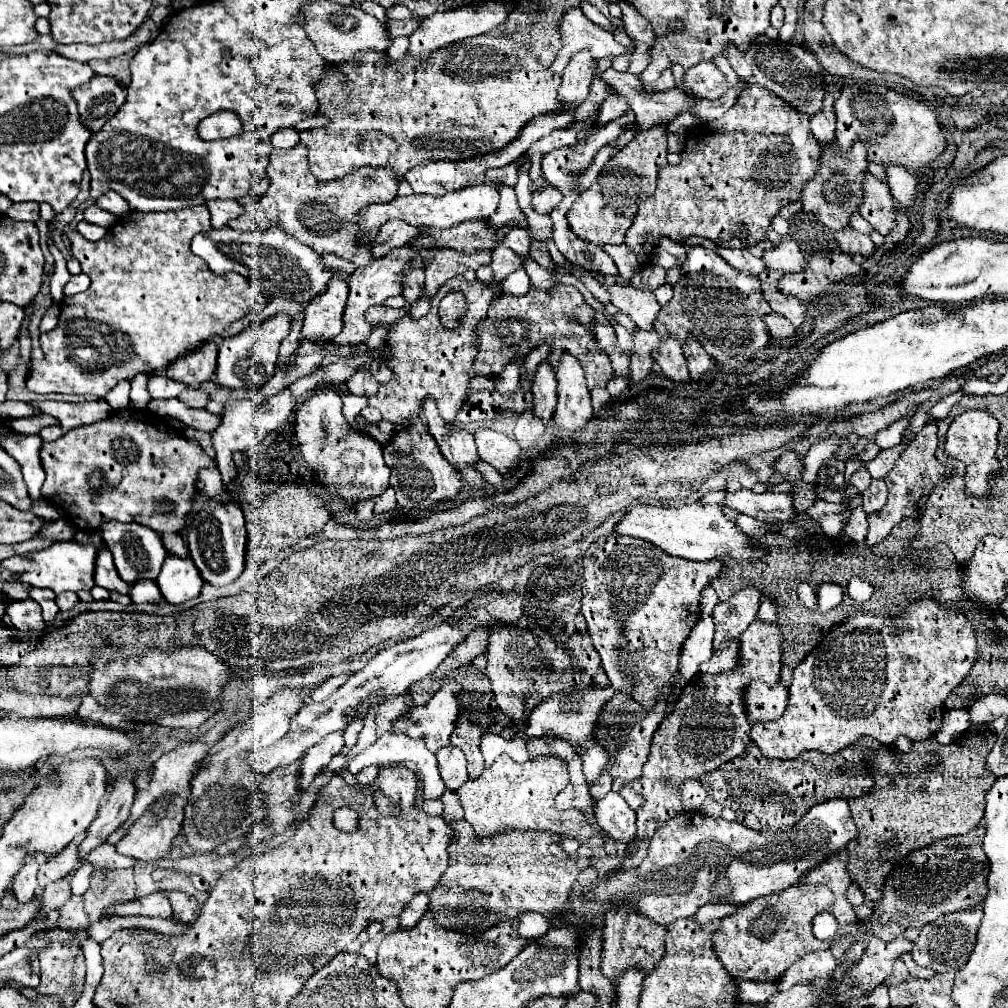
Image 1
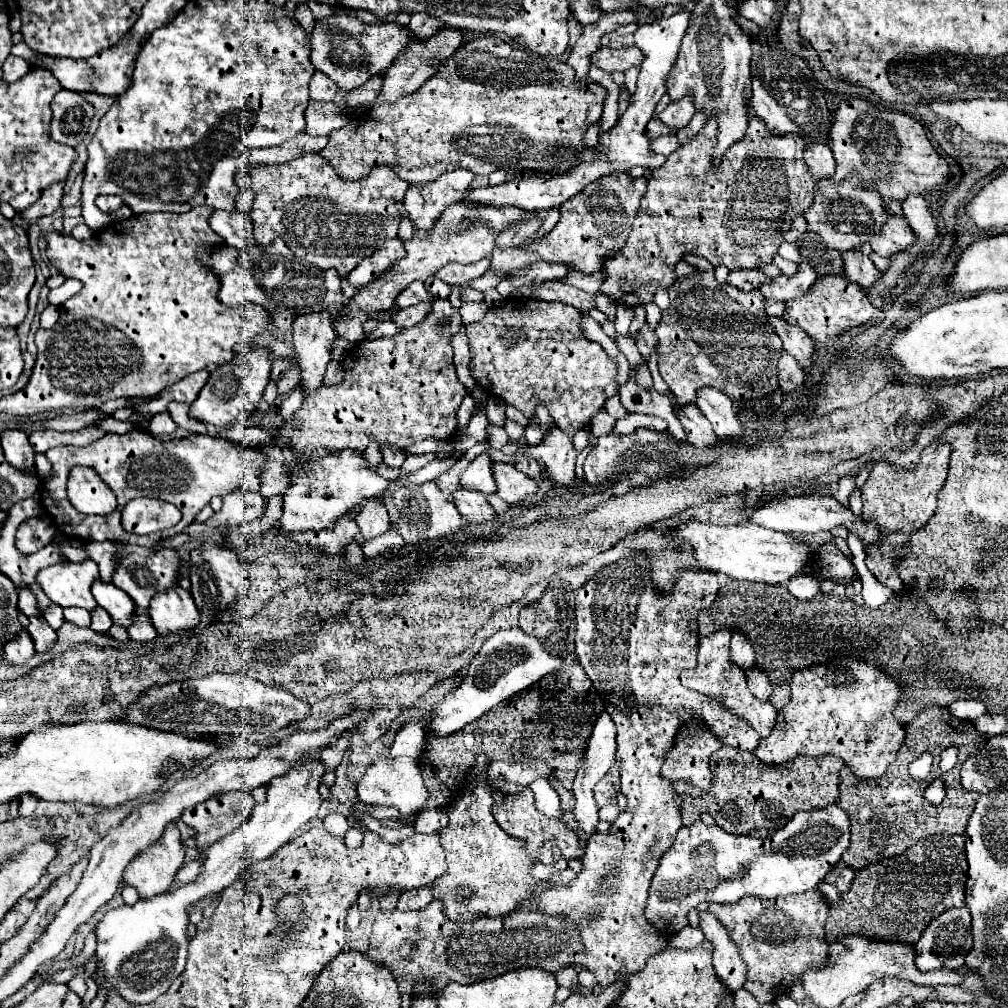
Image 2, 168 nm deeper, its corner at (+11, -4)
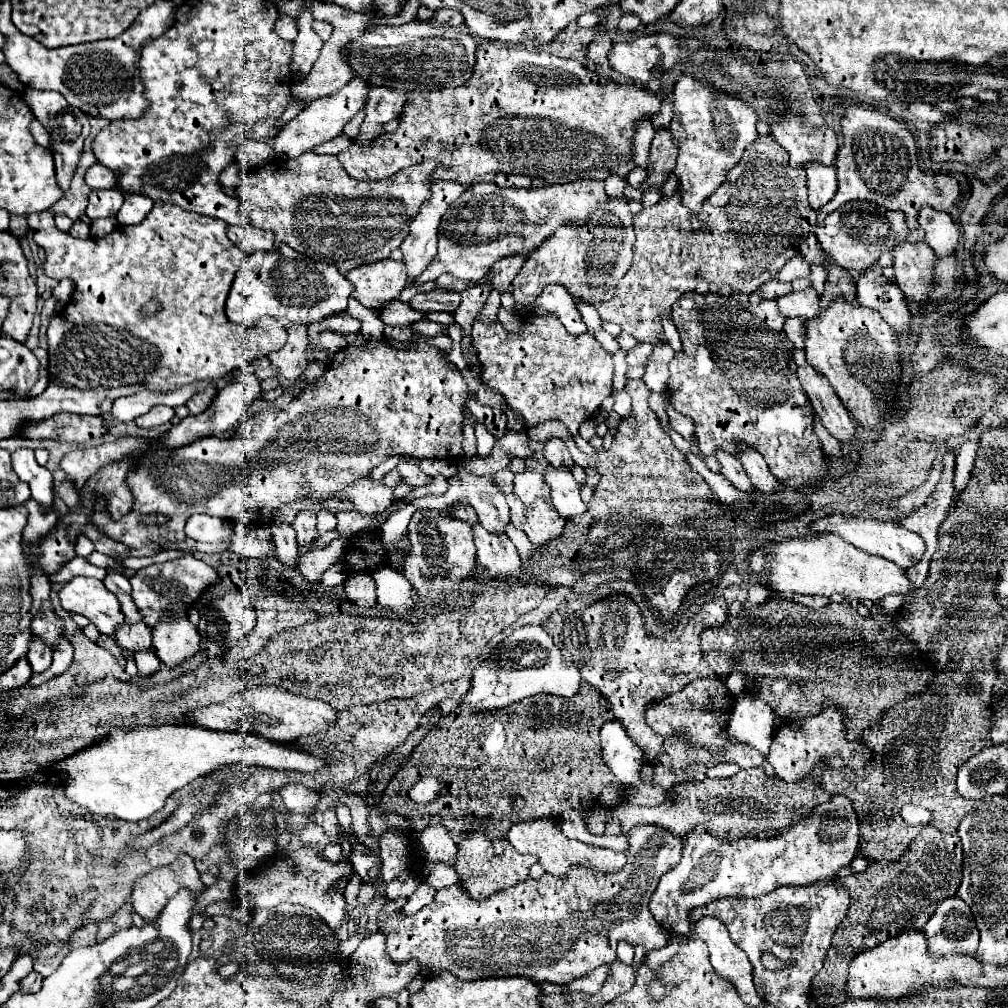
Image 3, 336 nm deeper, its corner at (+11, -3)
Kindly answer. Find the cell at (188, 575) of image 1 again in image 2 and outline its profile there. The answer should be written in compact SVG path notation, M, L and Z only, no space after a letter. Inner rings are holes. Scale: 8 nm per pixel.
M175 586L165 594L157 594L149 606L149 618L161 636L177 634L199 626L199 612L187 590Z

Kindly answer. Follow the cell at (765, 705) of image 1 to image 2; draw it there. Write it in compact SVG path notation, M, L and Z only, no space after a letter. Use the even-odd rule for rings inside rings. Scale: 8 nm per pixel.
M641 556L625 558L613 566L603 568L595 578L591 578L585 586L577 590L575 600L575 616L577 616L577 632L575 632L575 646L577 658L587 676L591 678L597 694L605 702L605 710L611 714L617 726L617 762L621 772L621 790L629 798L627 810L619 814L615 824L611 824L609 832L599 834L595 832L589 838L587 852L581 860L583 870L567 884L545 882L541 884L541 894L517 904L517 908L501 918L479 918L473 922L453 922L443 914L443 902L433 898L431 904L423 910L415 912L401 912L393 910L389 914L377 912L373 922L373 932L369 936L369 950L367 956L373 958L377 964L385 964L393 970L399 992L407 996L433 996L445 988L449 982L459 984L473 984L485 978L493 978L517 968L541 968L551 974L557 974L563 968L575 966L589 970L597 976L601 986L609 986L621 980L619 974L635 974L643 970L647 958L659 954L667 946L667 938L645 920L643 908L647 902L649 882L659 866L661 856L671 848L675 836L679 832L681 814L677 798L671 790L671 782L659 776L659 770L675 746L675 736L683 724L697 720L703 722L717 740L725 746L733 746L737 750L753 752L759 744L759 734L749 730L745 722L737 722L737 718L729 718L713 698L701 698L701 694L693 694L681 686L679 672L681 660L697 658L699 648L699 634L697 634L697 614L701 610L709 610L717 600L719 582L717 574L713 572L695 572L685 570L681 572L681 580L677 582L673 596L663 596L655 590L655 584L649 578L649 562ZM605 582L635 582L631 588L631 598L643 600L643 610L635 610L635 616L629 616L629 624L621 624L621 614L625 618L625 610L621 606L611 606L611 590L605 590Z

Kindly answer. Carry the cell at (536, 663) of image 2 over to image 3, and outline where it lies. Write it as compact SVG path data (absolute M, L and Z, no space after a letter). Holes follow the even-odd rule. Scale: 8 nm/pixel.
M525 625L515 629L507 639L493 647L491 655L473 669L471 689L463 697L463 703L469 703L479 711L487 711L507 707L537 693L573 697L579 689L579 683L579 667L559 657L559 649L547 631L541 625Z

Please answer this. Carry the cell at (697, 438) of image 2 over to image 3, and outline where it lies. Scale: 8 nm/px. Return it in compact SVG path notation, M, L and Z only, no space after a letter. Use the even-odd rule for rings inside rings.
M717 449L715 457L721 465L721 475L723 477L727 477L739 491L749 491L751 489L751 481L749 481L749 477L745 477L745 471L741 469L741 463L737 461L737 457L733 457L731 453L725 453L723 449Z

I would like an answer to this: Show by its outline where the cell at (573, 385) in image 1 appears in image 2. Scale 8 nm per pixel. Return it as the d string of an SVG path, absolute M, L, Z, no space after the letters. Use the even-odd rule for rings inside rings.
M557 426L545 436L545 444L531 446L529 450L525 450L525 456L541 462L541 466L557 486L569 488L573 484L577 454L571 438L565 436L565 432Z

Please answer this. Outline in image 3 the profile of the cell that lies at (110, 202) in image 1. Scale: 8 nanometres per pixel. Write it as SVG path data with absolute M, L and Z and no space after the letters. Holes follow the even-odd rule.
M97 189L89 195L87 205L87 217L99 219L99 217L115 217L123 205L125 197L117 189Z

